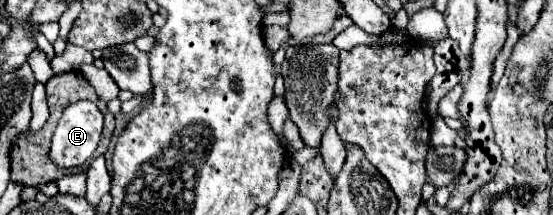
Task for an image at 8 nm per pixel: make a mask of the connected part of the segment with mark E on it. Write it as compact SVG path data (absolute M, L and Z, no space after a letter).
M78 100L74 104L70 104L56 130L54 130L54 138L52 138L52 146L48 152L48 158L58 166L58 168L78 168L82 166L98 148L98 140L104 128L104 114L98 110L98 106L90 100Z

